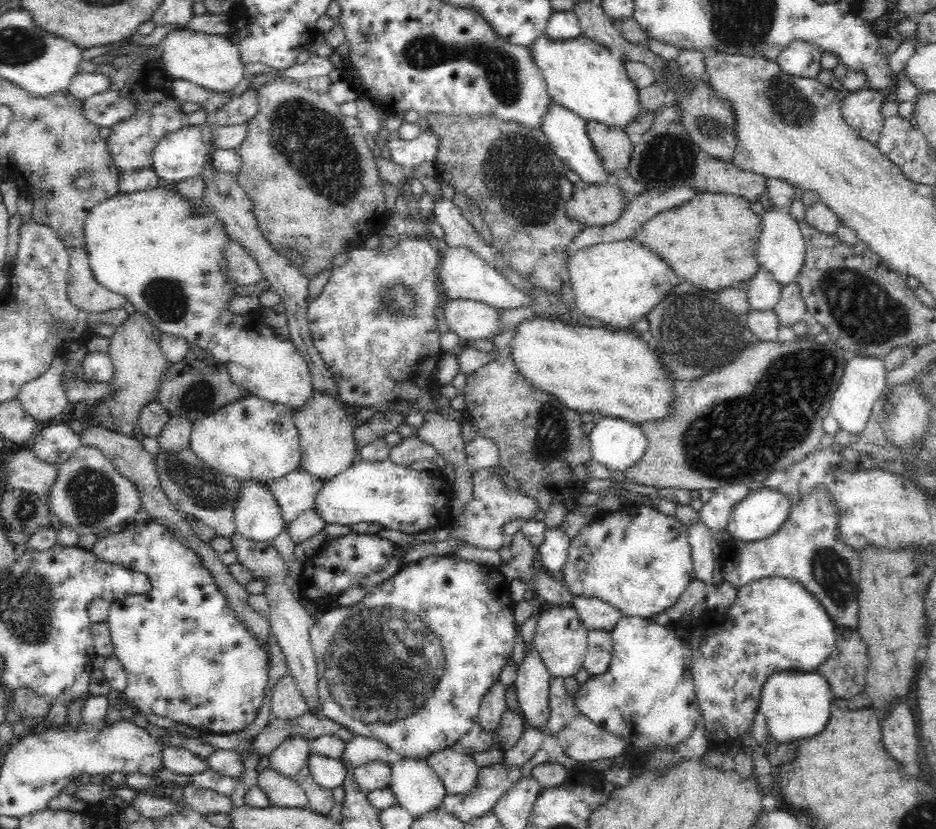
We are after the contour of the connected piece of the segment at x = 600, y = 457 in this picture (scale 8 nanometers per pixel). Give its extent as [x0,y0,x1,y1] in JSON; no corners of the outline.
[588,417,648,472]

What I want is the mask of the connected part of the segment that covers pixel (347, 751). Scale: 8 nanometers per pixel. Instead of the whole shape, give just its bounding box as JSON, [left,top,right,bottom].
[342,736,390,768]

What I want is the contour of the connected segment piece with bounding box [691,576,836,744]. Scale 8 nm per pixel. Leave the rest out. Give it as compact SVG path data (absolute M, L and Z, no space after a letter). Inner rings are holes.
M769 576L757 581L754 581L746 586L737 589L736 600L734 604L726 610L725 615L728 616L722 626L722 630L726 630L726 644L720 644L720 642L708 642L704 644L702 640L706 640L706 620L701 618L698 628L694 626L694 642L692 642L692 653L691 653L691 674L693 677L695 694L697 701L699 702L699 710L701 712L701 719L704 722L706 732L704 736L710 738L711 730L715 727L724 727L726 732L729 734L729 742L733 741L734 744L737 744L737 739L740 738L742 733L746 731L752 731L752 726L754 726L754 716L756 716L755 710L758 709L759 700L762 696L762 686L768 676L774 674L774 672L784 672L784 670L793 670L794 672L814 672L822 666L822 664L828 661L828 657L832 654L832 649L835 647L835 627L833 620L830 618L830 615L826 612L824 605L820 603L818 597L814 596L811 592L808 592L804 586L802 586L798 581L787 579L782 576Z

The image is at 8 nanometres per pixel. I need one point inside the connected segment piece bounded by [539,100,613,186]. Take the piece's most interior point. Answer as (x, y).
(566, 132)

